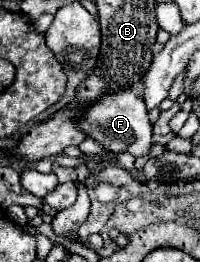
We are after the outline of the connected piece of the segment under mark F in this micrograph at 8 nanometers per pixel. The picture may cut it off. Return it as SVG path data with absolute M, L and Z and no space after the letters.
M131 91L109 95L103 97L101 101L95 101L85 113L85 117L81 117L79 127L85 129L89 137L105 145L105 149L115 153L127 151L133 157L147 157L153 145L153 125L149 123L149 113L145 109L145 103L141 97L133 95Z

